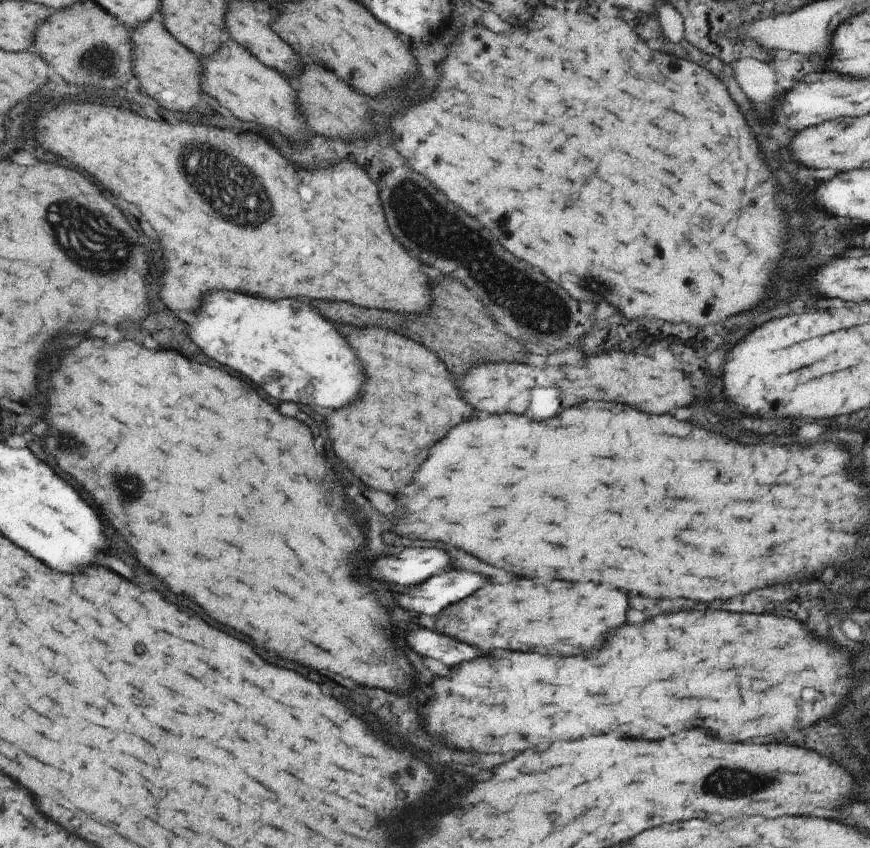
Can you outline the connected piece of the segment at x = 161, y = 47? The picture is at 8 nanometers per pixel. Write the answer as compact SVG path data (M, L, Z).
M158 17L149 18L147 22L140 23L137 28L129 31L133 76L161 108L175 112L199 112L200 115L212 110L203 102L207 98L206 94L199 90L201 59L179 44L179 41L163 28Z

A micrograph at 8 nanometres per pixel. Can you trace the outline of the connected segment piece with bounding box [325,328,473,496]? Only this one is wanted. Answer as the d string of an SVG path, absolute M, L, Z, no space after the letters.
M383 328L355 330L347 336L347 342L355 348L355 354L361 356L367 384L363 386L357 404L327 416L327 434L337 458L343 460L355 476L359 474L363 484L393 496L411 482L411 476L427 458L431 444L441 440L447 434L447 428L467 420L473 408L449 380L449 373L438 355L422 344Z

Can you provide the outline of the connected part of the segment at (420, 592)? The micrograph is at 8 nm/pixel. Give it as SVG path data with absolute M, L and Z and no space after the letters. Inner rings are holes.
M447 568L445 572L435 574L415 586L411 592L397 596L397 602L409 612L413 610L417 614L439 614L445 606L463 600L485 582L487 578L479 572L467 574L463 570Z

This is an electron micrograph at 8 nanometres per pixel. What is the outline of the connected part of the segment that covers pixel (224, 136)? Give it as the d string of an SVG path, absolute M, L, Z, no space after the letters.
M65 102L57 104L55 108L45 110L37 120L37 142L47 148L49 152L61 156L75 168L85 170L91 178L95 178L107 192L113 196L119 196L131 204L135 204L147 224L151 224L155 236L159 238L159 248L165 254L165 274L161 276L161 300L163 304L173 312L195 312L201 304L203 294L211 290L233 290L233 292L253 292L249 288L273 288L273 300L285 296L285 298L323 298L323 300L341 300L351 302L365 308L377 308L377 310L393 310L400 315L418 314L430 310L431 296L429 296L429 284L427 276L419 268L417 260L409 256L403 248L399 248L399 242L393 240L385 218L381 210L381 202L377 196L377 188L373 180L365 174L363 168L357 164L343 160L327 170L299 170L287 164L275 148L271 148L263 138L255 134L235 134L231 130L219 130L203 124L175 124L175 130L165 130L161 122L141 118L133 112L119 110L113 106L101 106L101 104L87 104L87 102Z

